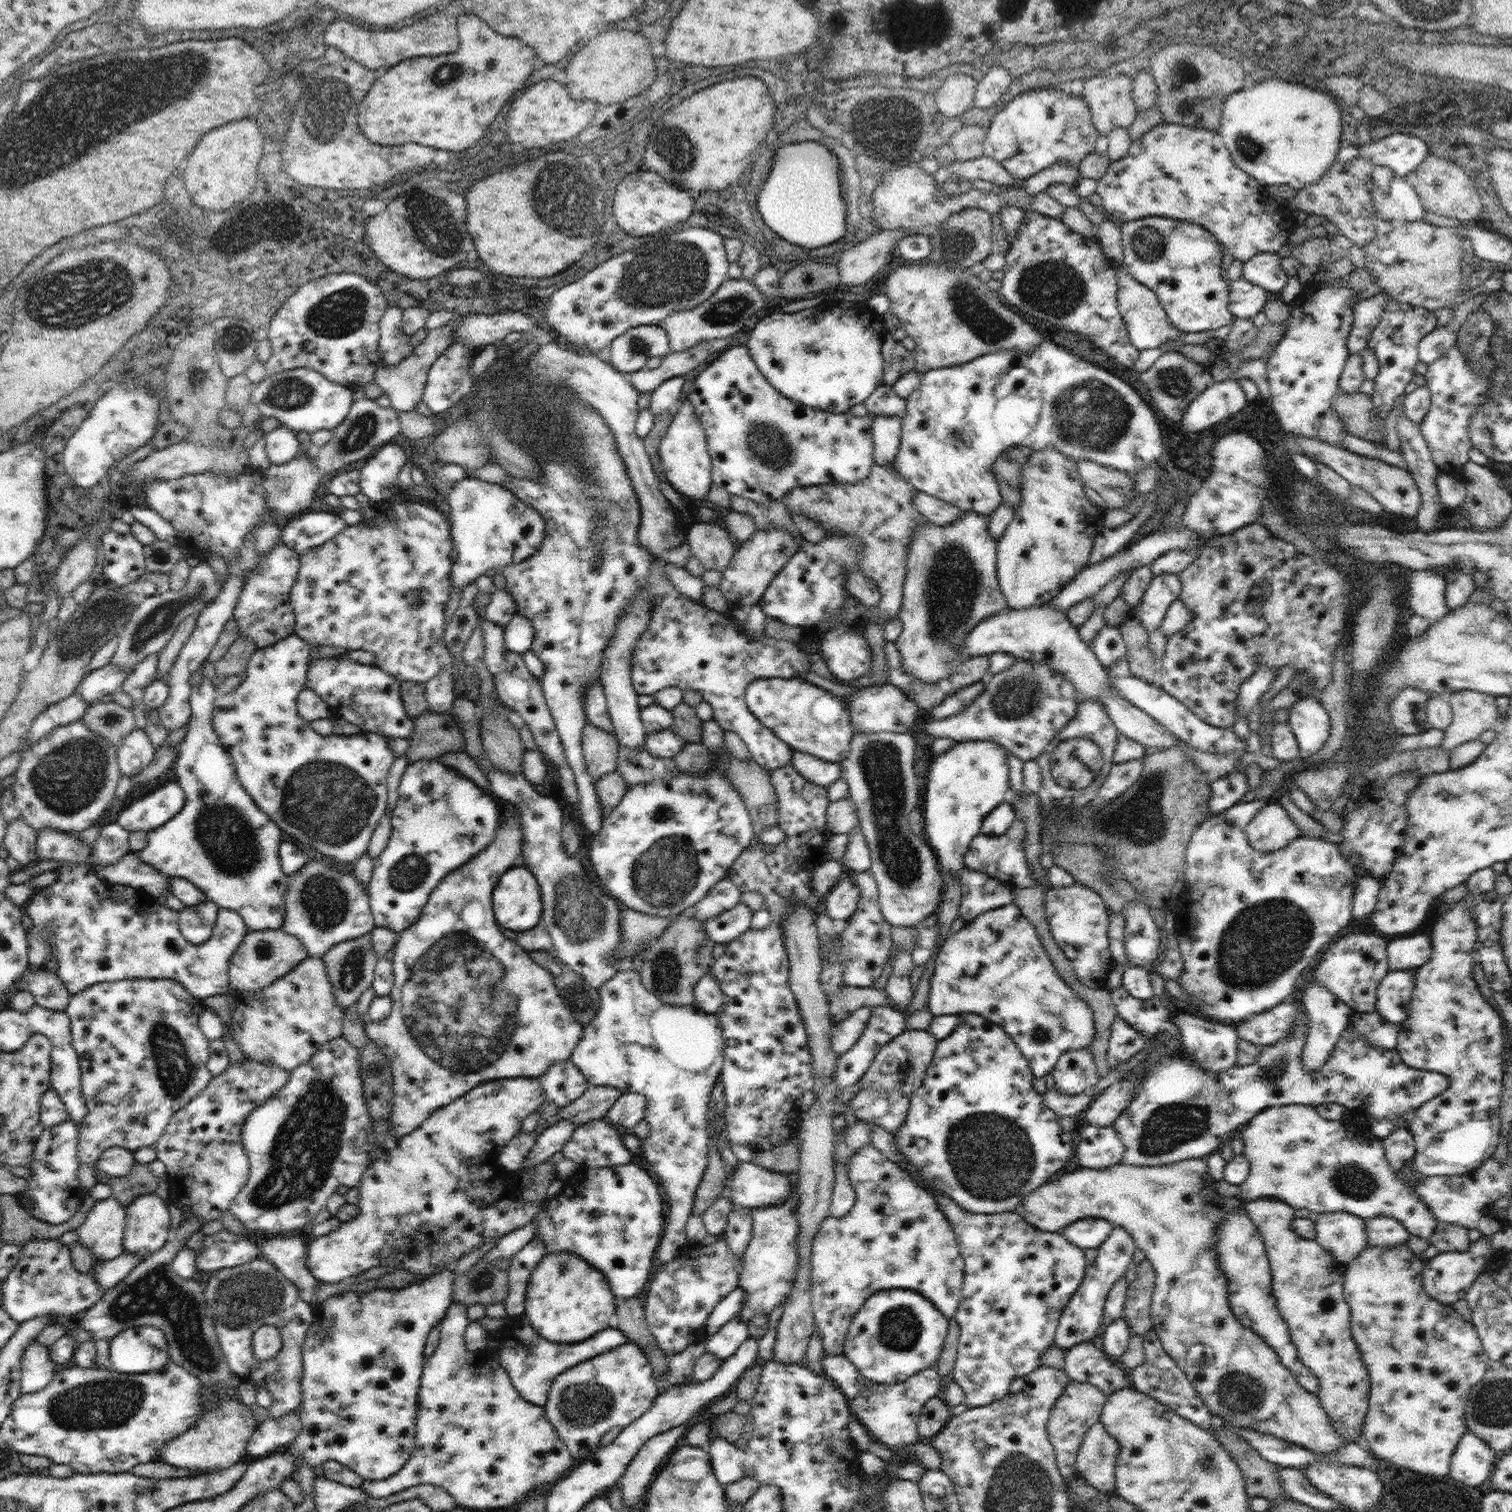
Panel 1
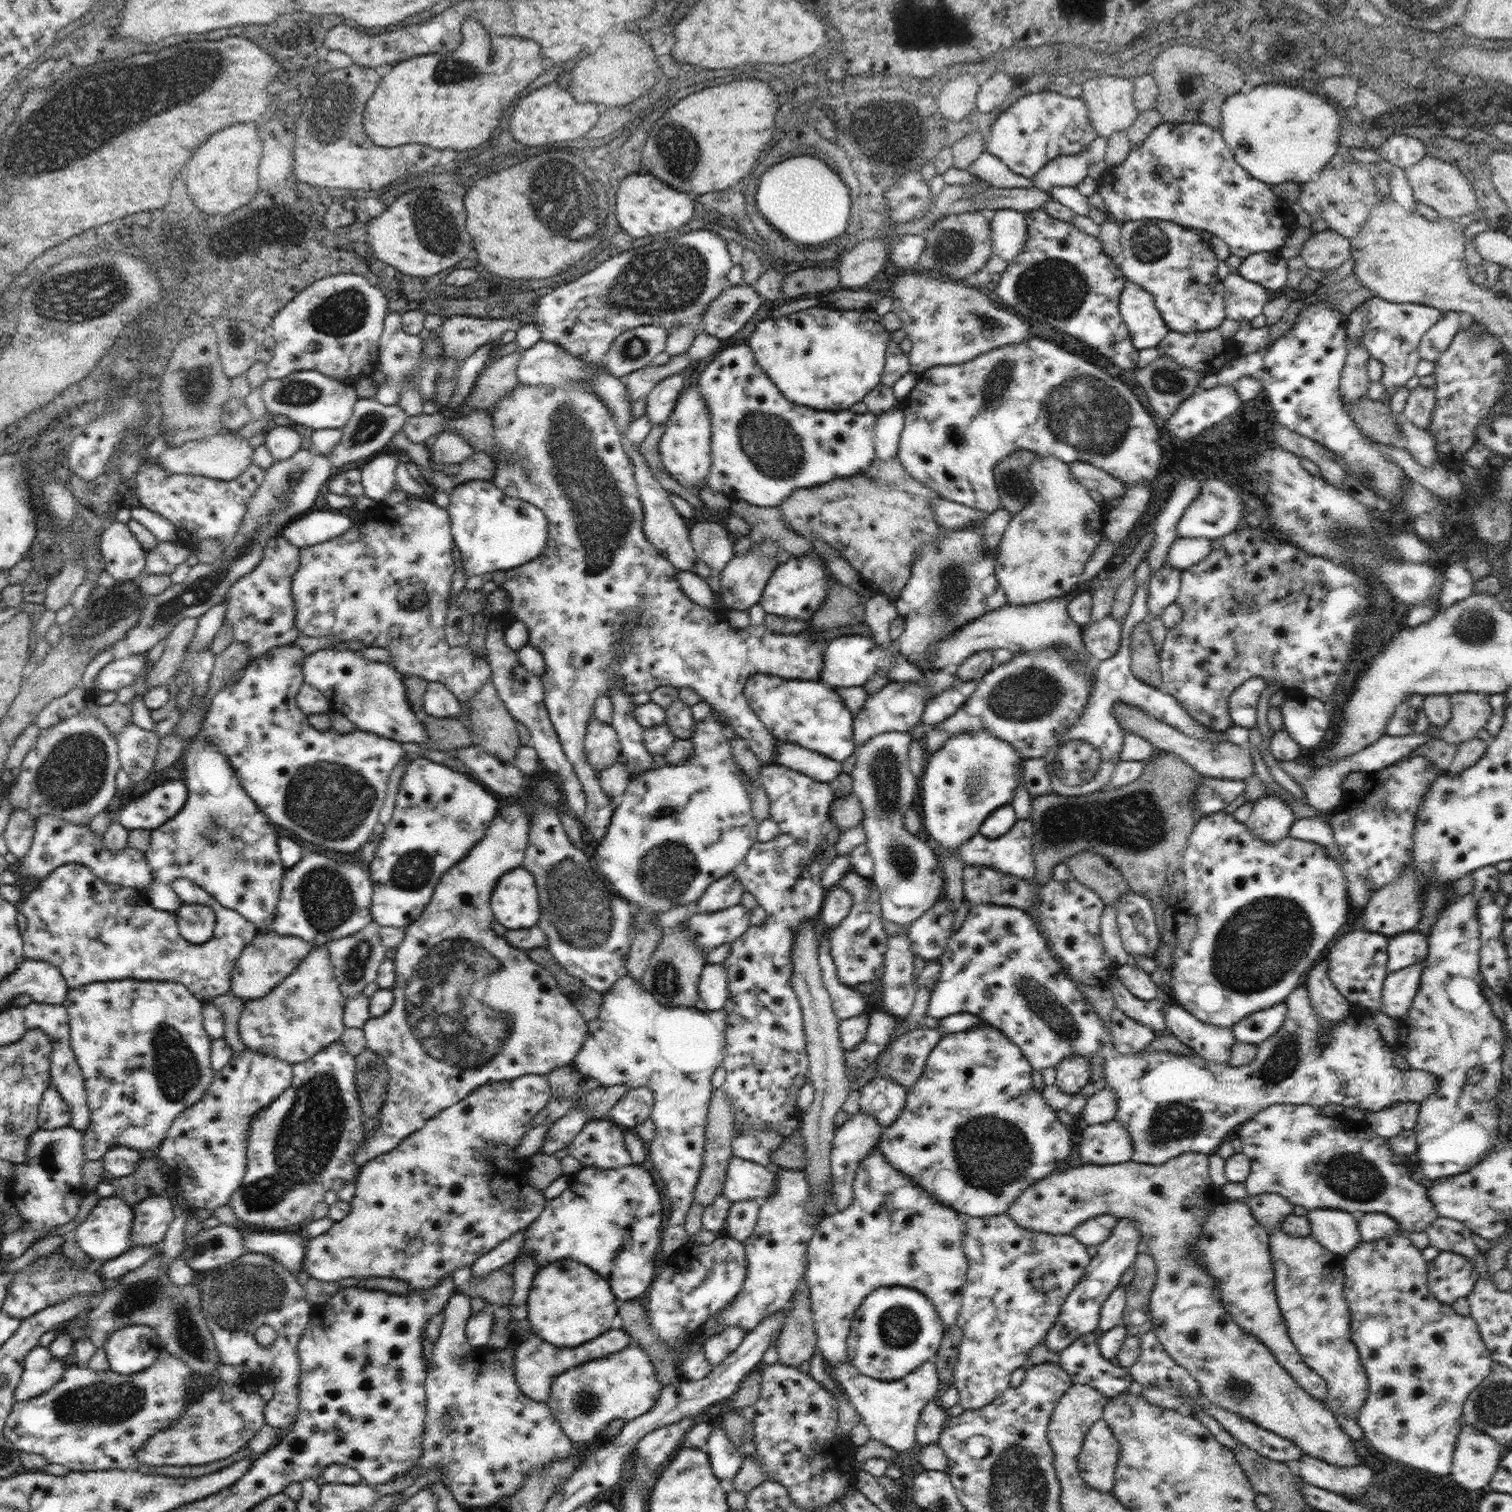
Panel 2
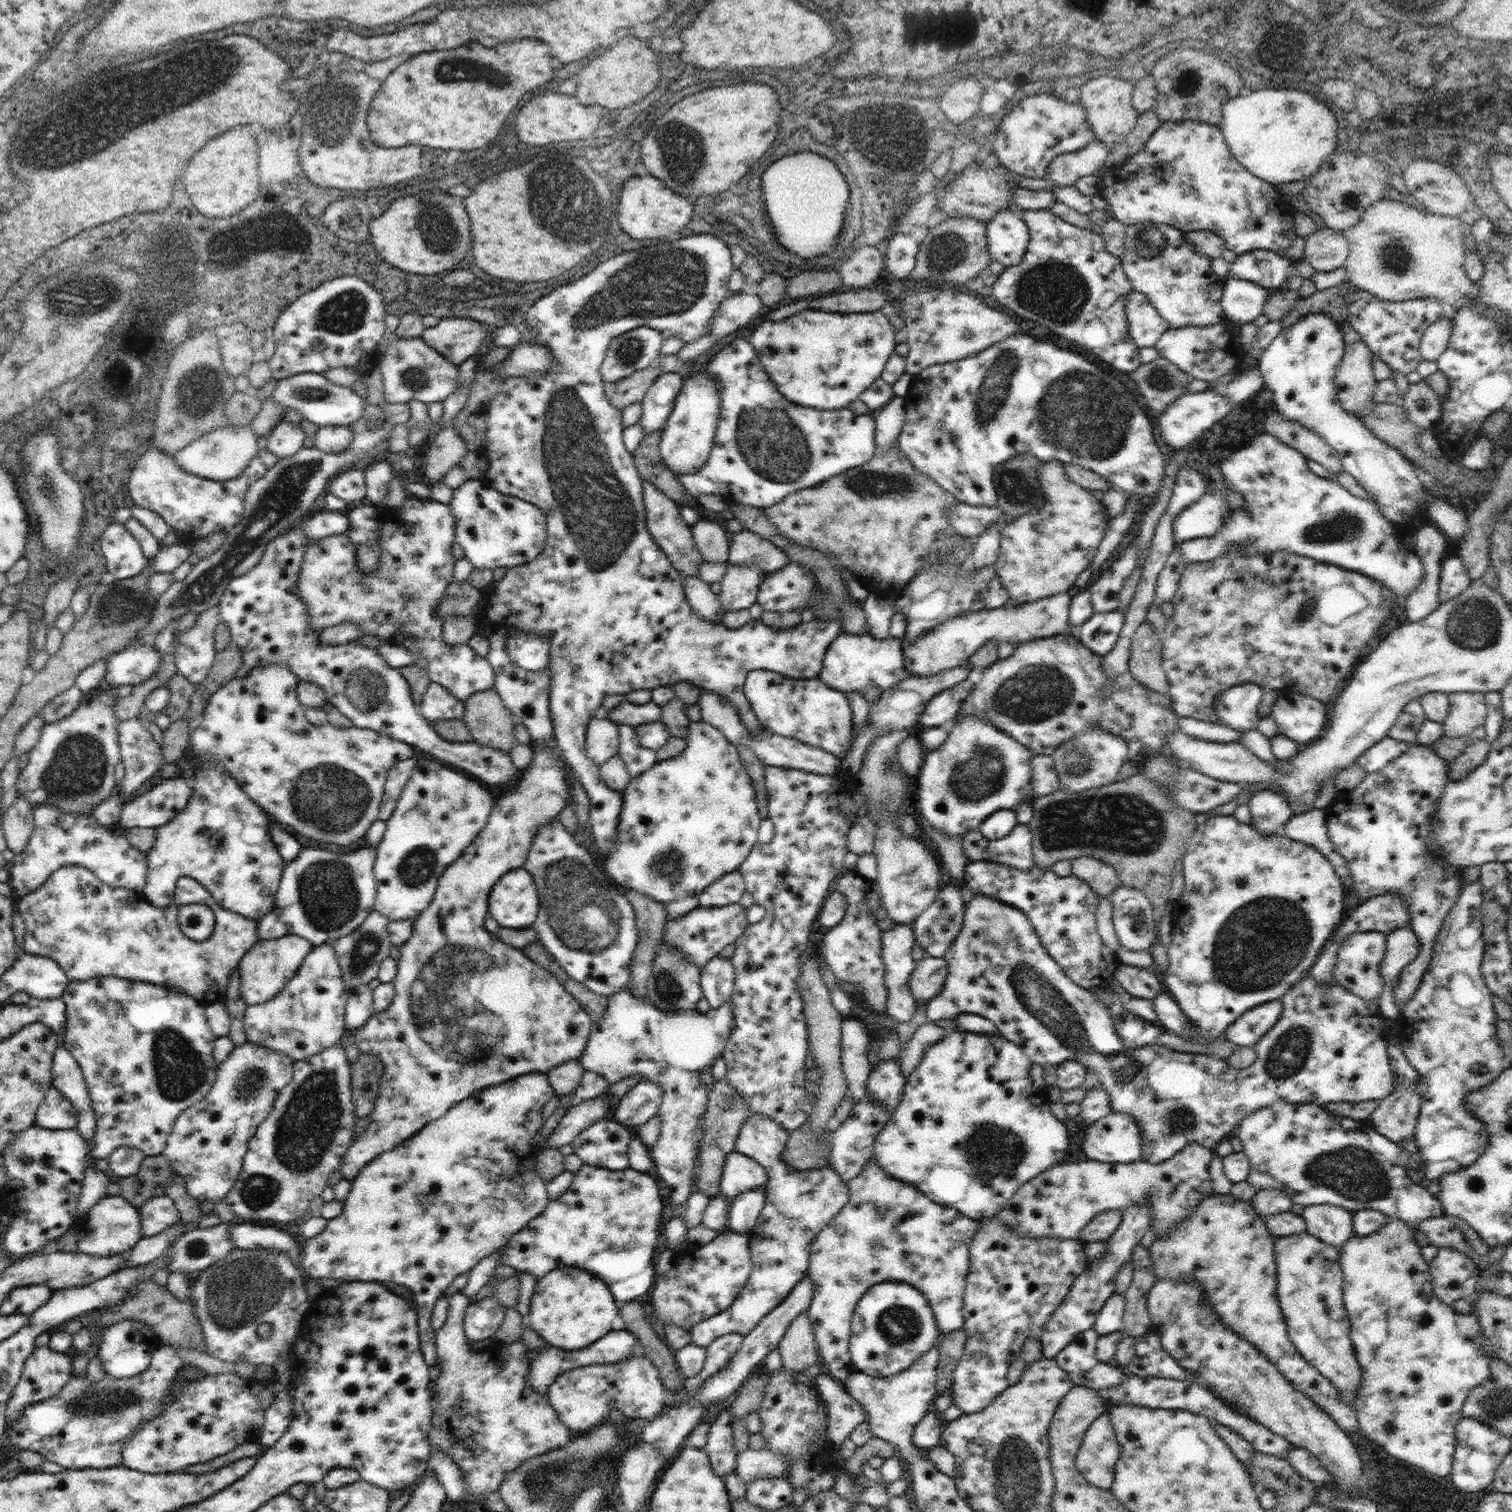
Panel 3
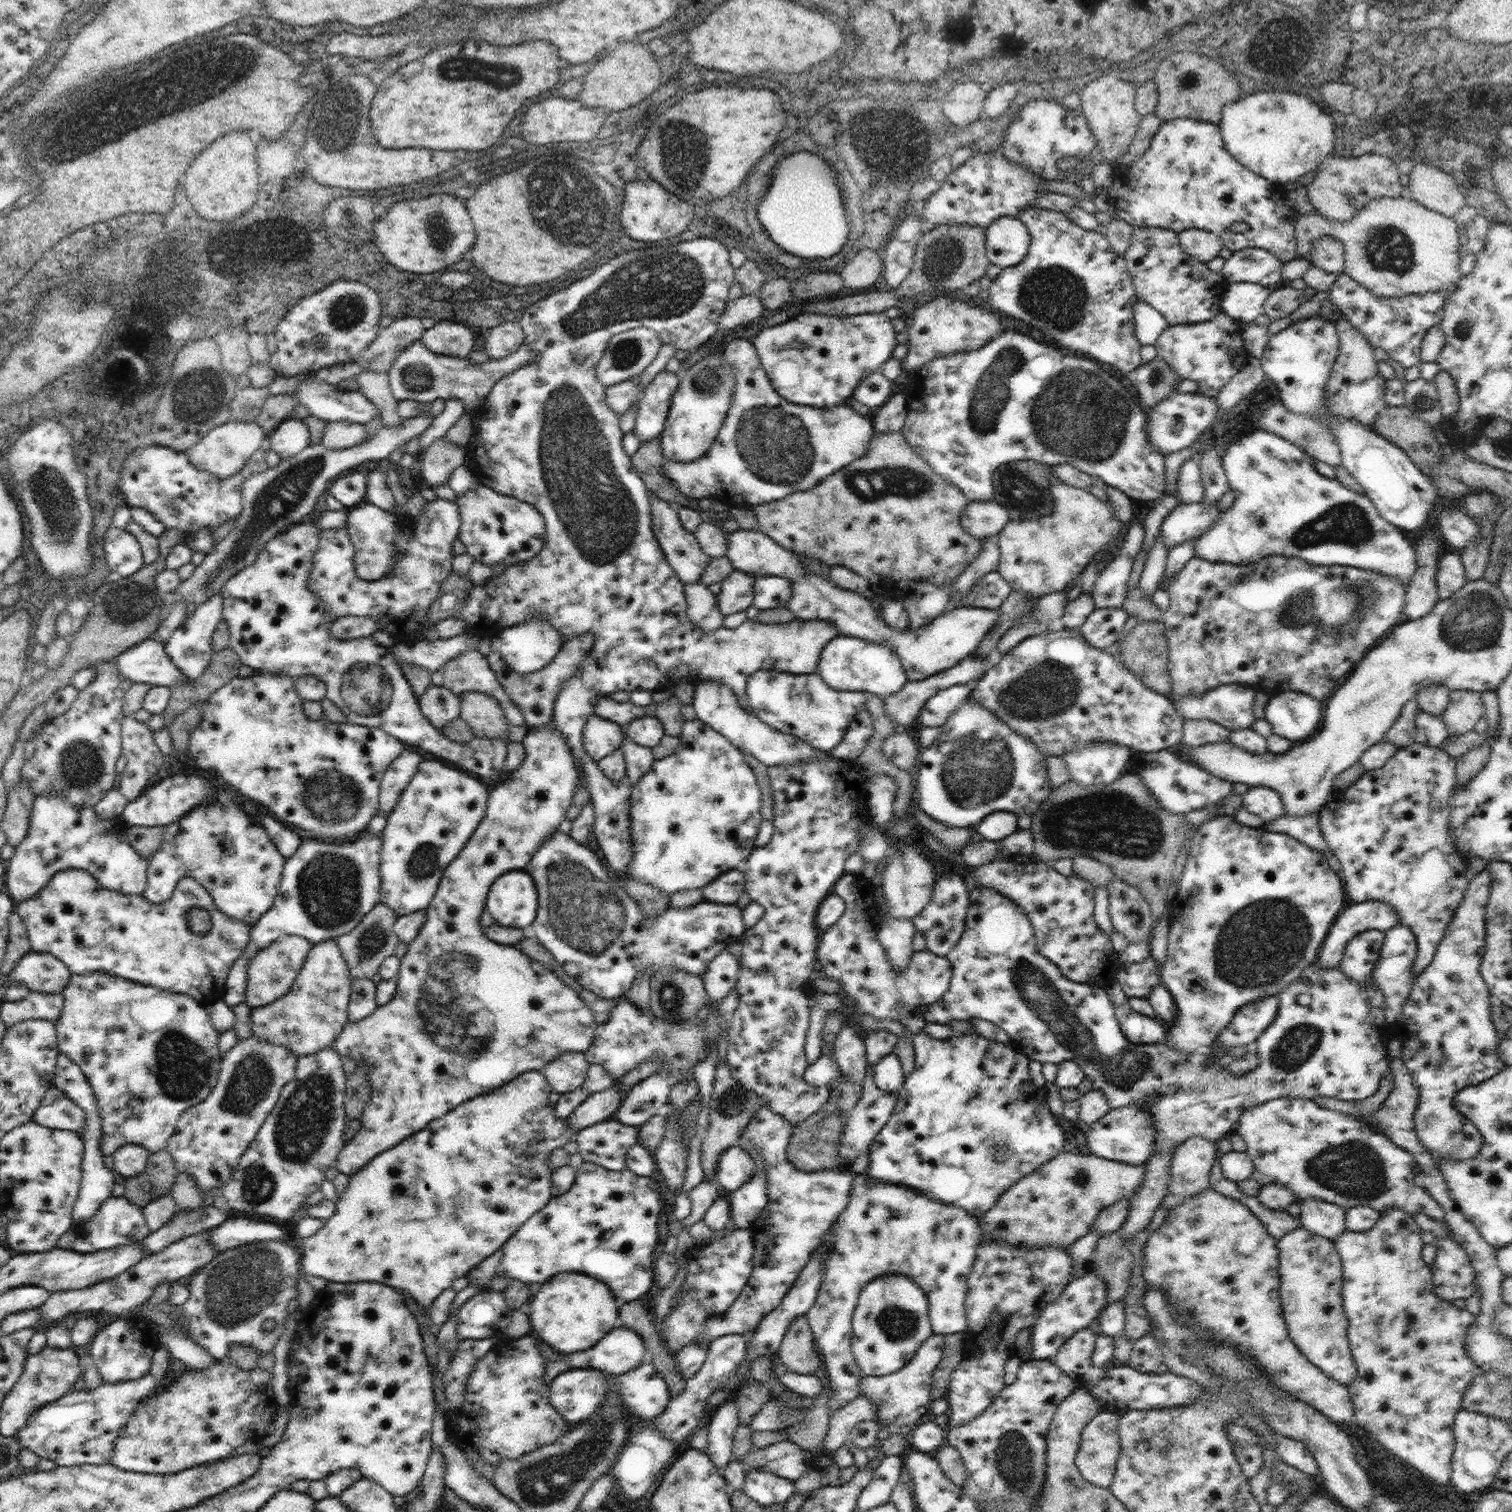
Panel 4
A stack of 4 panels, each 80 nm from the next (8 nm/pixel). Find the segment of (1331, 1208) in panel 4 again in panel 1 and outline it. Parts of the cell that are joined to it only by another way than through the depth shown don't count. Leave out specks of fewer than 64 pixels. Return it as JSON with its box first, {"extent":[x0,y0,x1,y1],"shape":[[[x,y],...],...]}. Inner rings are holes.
{"extent":[1310,1214,1370,1265],"shape":[[[1310,1214],[1316,1227],[1316,1240],[1336,1260],[1347,1265],[1370,1245],[1364,1219],[1354,1214]]]}

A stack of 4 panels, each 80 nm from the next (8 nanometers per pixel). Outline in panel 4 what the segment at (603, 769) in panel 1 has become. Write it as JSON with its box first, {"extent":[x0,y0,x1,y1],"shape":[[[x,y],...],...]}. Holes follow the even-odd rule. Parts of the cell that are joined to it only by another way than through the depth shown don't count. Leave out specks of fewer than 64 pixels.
{"extent":[583,714,623,760],"shape":[[[593,714],[584,726],[583,747],[595,760],[602,760],[611,752],[621,748],[623,743],[623,731],[617,722],[612,722]]]}

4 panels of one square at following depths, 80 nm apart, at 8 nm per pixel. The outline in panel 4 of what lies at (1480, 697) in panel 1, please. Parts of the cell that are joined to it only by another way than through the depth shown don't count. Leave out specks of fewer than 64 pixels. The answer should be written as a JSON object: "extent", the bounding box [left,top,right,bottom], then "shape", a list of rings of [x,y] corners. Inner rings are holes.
{"extent":[1441,689,1485,736],"shape":[[[1452,689],[1450,702],[1441,717],[1449,736],[1462,735],[1474,729],[1476,722],[1485,713],[1480,695],[1481,693],[1472,690]]]}

